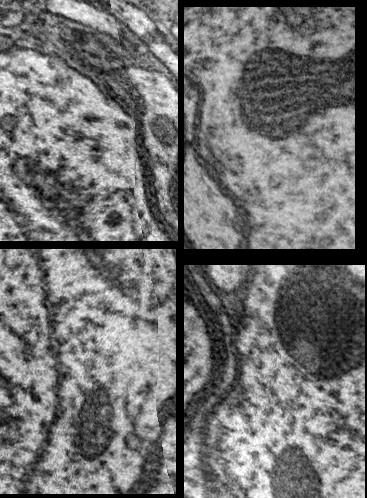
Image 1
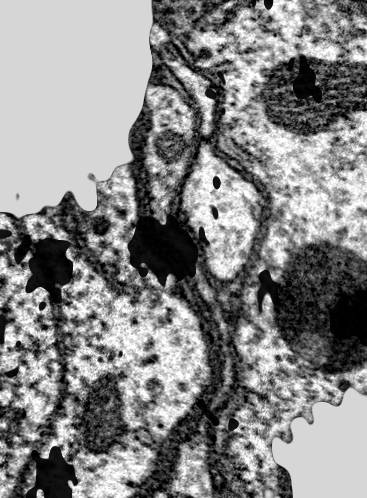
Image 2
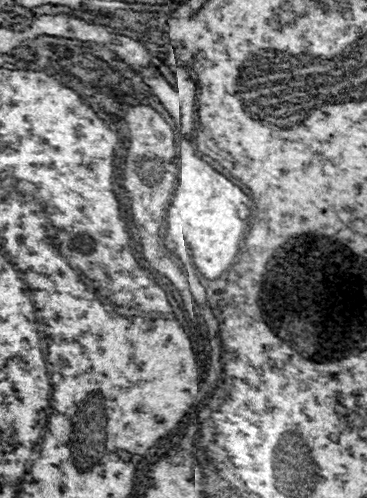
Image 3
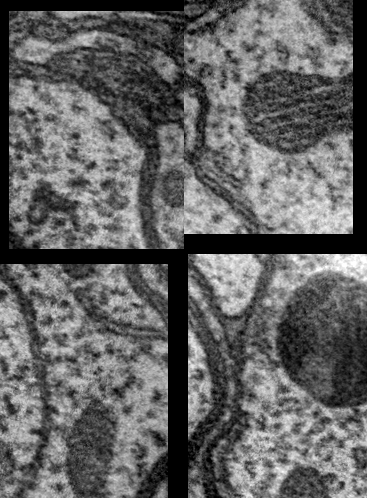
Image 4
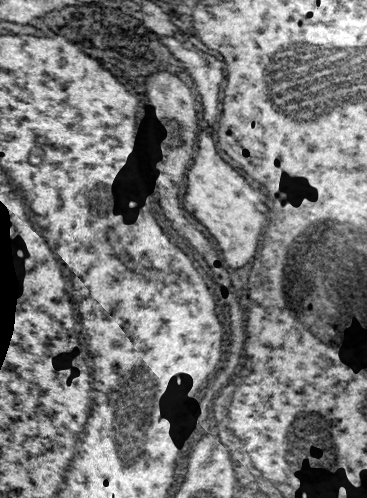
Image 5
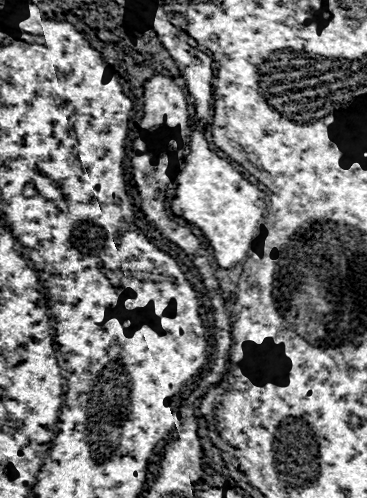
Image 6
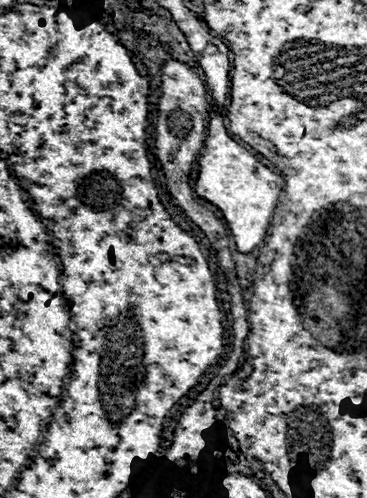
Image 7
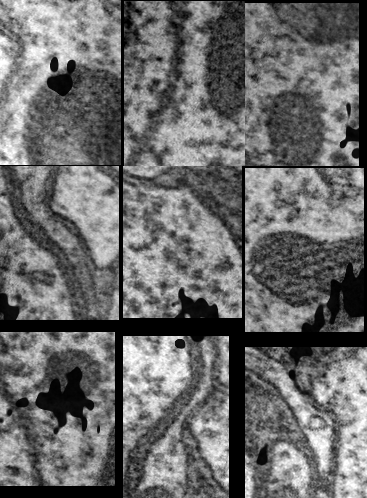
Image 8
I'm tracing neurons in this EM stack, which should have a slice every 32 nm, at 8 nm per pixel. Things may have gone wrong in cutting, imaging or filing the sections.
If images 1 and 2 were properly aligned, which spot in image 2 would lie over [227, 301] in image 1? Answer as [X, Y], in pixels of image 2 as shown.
[224, 295]

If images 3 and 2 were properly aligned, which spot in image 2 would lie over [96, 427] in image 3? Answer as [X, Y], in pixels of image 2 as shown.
[110, 407]

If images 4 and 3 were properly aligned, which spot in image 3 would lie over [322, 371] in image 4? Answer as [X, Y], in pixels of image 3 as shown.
[303, 328]

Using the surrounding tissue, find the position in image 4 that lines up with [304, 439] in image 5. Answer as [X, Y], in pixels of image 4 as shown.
[300, 494]

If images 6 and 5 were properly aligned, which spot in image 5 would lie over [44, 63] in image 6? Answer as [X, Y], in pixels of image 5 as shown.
[34, 50]

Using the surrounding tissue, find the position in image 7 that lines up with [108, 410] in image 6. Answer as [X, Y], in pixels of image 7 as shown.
[122, 371]

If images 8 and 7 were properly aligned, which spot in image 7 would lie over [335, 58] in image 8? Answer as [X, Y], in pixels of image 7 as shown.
[354, 369]

